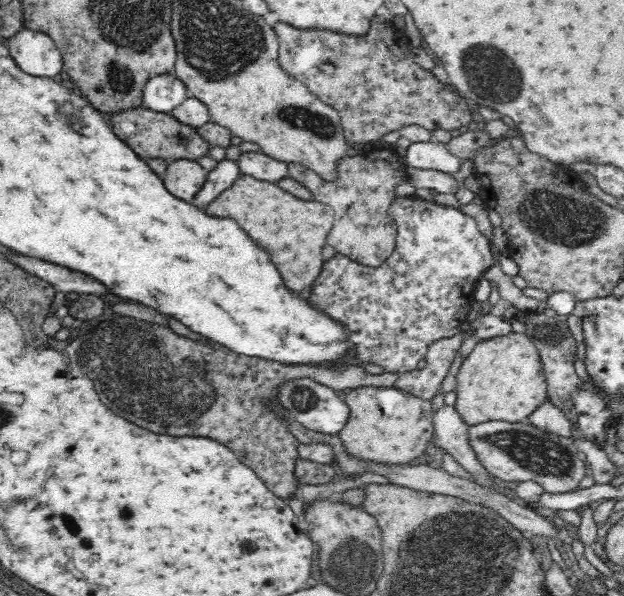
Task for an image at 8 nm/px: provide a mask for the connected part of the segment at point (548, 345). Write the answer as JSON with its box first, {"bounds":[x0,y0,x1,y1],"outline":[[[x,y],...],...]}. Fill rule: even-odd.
{"bounds":[524,314,582,422],"outline":[[[534,314],[532,321],[527,321],[528,325],[526,325],[524,334],[528,335],[532,342],[534,342],[534,345],[538,347],[538,351],[540,351],[540,359],[547,381],[547,399],[550,399],[552,403],[556,404],[566,414],[566,417],[573,422],[578,413],[576,413],[574,402],[572,402],[572,395],[582,385],[580,377],[578,377],[574,370],[576,369],[574,360],[576,359],[577,343],[574,338],[572,339],[569,327],[566,327],[567,319],[560,319],[560,317],[556,316],[552,321],[554,323],[548,325],[546,316]],[[560,329],[562,329],[562,335],[556,337],[556,331],[560,331]],[[530,335],[534,335],[534,337],[530,337]]]}

